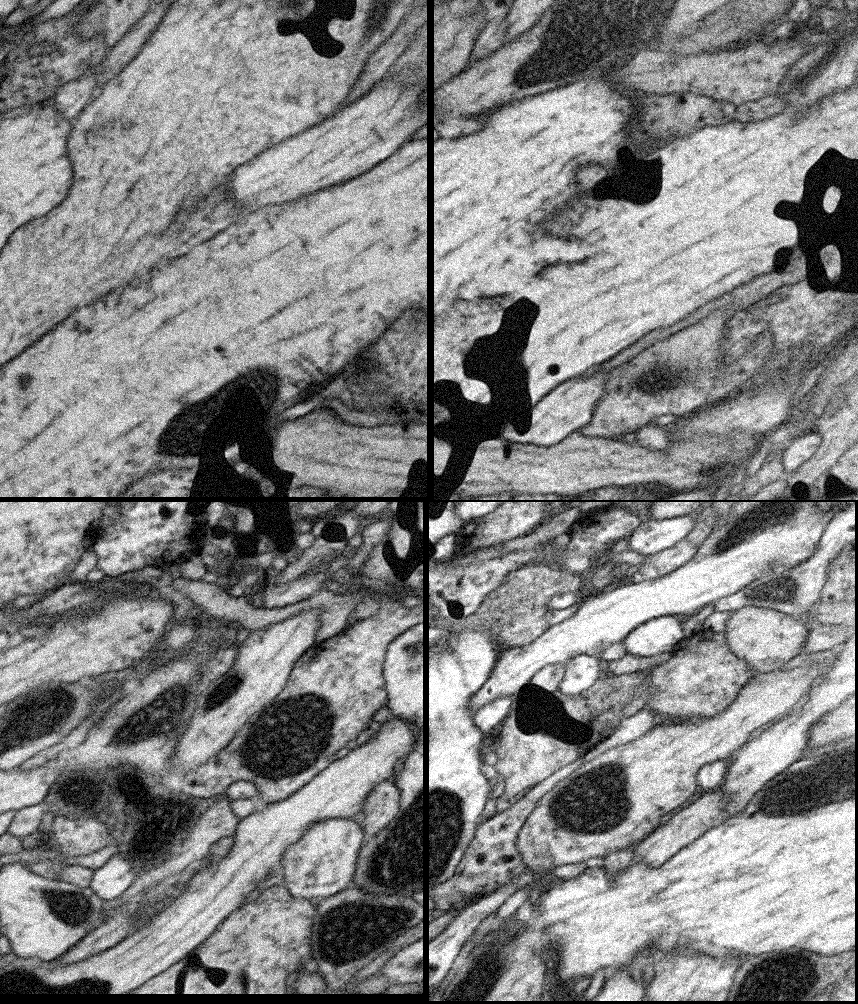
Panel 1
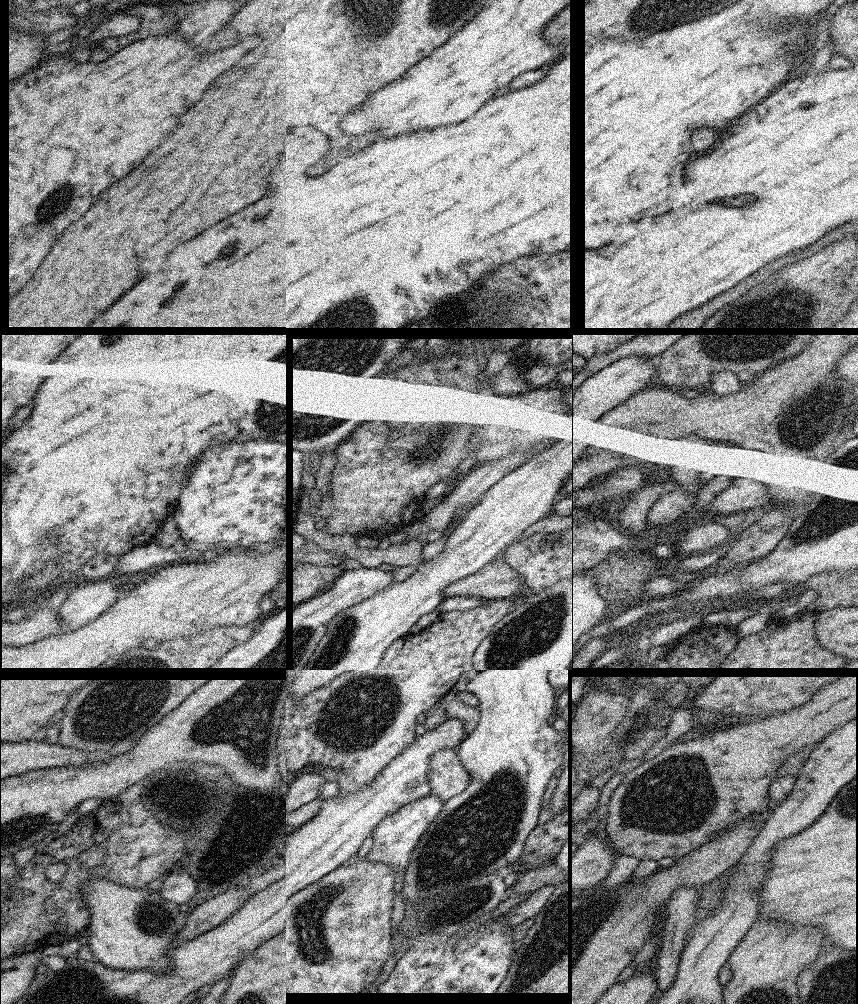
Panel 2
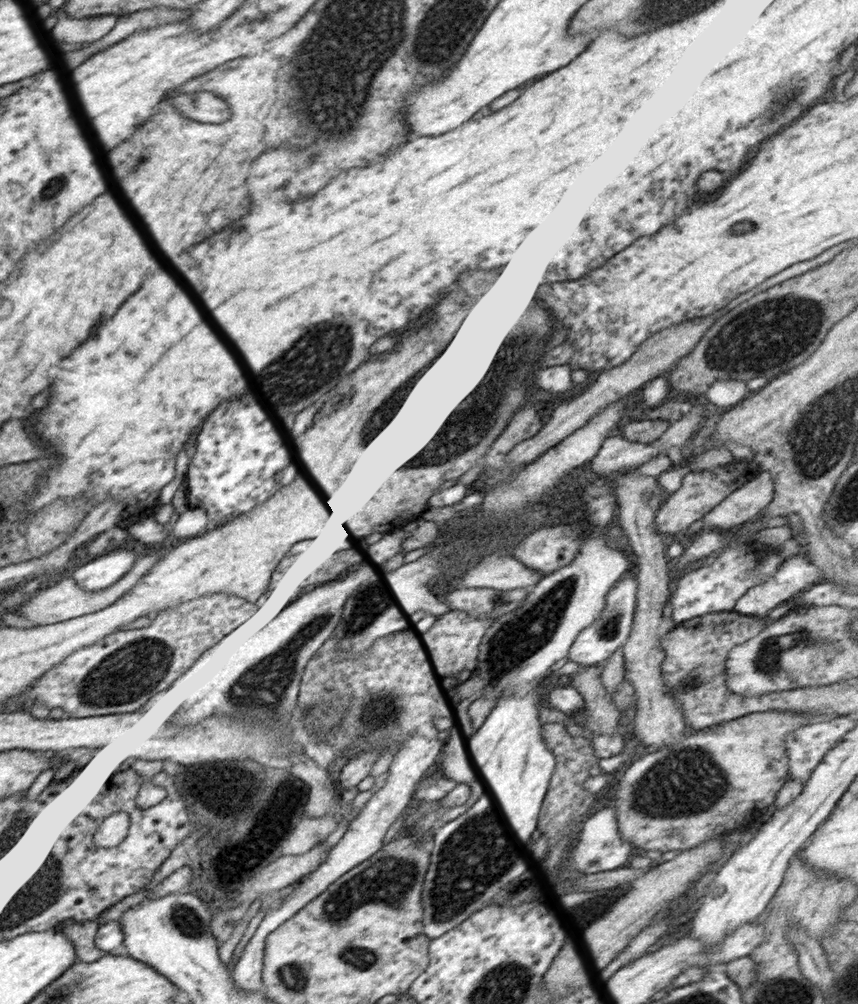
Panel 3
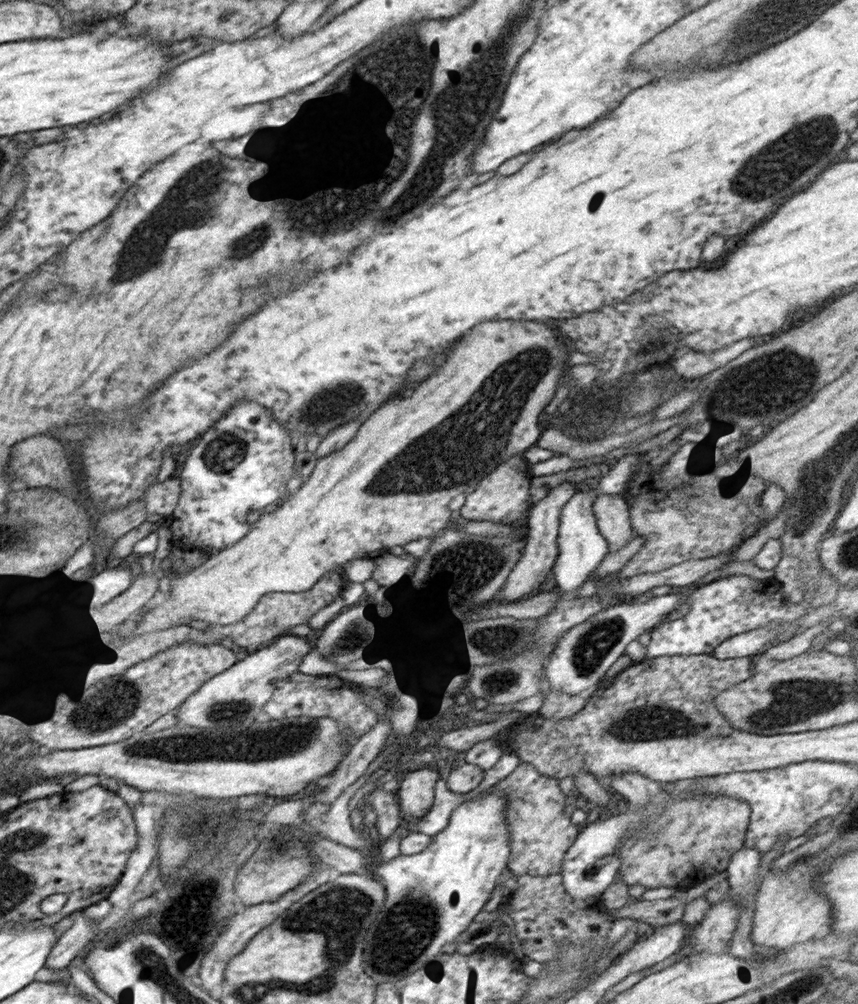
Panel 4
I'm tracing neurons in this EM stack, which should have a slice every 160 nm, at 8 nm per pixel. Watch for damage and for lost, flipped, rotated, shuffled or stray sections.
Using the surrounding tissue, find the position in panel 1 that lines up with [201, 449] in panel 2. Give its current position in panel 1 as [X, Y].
[120, 469]

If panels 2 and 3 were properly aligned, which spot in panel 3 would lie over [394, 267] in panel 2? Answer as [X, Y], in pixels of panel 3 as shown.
[372, 285]

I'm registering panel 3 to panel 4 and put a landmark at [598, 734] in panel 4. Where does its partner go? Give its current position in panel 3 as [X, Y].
[622, 690]

